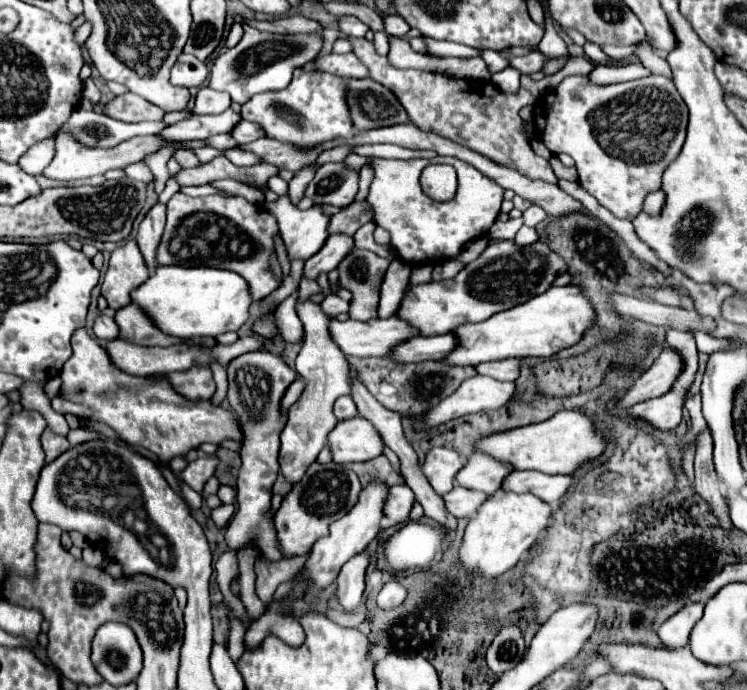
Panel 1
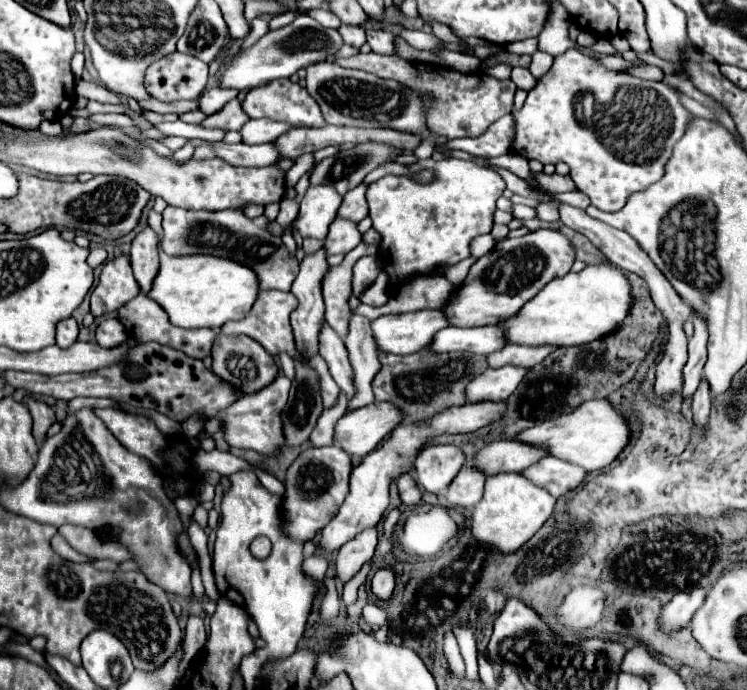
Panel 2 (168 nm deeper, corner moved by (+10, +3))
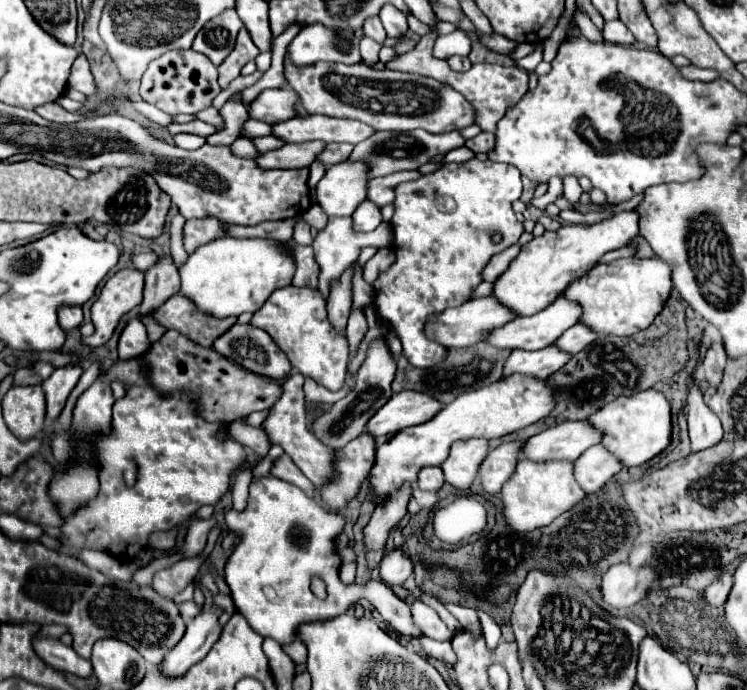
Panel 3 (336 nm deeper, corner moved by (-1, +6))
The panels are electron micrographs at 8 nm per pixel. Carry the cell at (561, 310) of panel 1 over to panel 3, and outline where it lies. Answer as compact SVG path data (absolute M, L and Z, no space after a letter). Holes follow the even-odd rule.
M631 257L617 259L607 265L595 265L583 277L571 281L563 297L583 309L579 323L589 327L593 333L629 337L653 323L671 289L671 267L665 265L665 261Z

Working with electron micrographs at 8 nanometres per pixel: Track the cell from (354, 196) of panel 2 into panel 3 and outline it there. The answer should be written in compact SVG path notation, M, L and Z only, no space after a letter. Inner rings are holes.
M397 171L397 173L385 175L385 177L369 179L369 183L367 183L367 199L373 201L379 207L389 205L395 199L395 193L393 193L395 185L399 185L403 181L413 181L415 177L419 177L419 171Z

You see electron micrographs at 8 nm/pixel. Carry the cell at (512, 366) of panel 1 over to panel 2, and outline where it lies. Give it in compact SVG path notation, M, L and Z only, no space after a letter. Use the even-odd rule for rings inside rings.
M512 344L506 346L500 352L494 352L488 356L488 364L490 368L500 368L506 364L514 364L514 366L526 366L532 368L536 364L540 364L548 354L552 354L554 350L558 350L558 346L526 346L526 344Z

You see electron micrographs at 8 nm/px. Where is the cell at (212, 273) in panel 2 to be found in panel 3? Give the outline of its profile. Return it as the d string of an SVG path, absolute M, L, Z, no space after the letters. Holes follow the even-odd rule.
M221 237L199 249L195 249L187 261L179 267L181 289L187 299L193 301L195 309L217 319L237 317L245 311L255 313L267 301L267 297L291 283L293 261L289 253L271 239L239 239Z

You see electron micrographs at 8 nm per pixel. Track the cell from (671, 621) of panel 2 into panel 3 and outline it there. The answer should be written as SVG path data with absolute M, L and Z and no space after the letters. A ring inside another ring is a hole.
M723 573L719 577L719 581L711 583L705 591L703 591L703 599L707 605L711 607L721 607L727 601L727 595L731 591L731 573Z

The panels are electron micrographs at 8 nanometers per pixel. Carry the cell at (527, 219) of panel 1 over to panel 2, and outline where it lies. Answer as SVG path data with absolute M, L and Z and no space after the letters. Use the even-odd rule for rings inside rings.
M541 203L537 208L537 217L545 221L556 221L559 219L558 203Z

